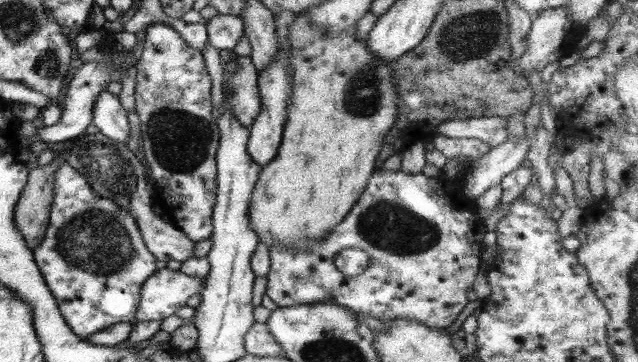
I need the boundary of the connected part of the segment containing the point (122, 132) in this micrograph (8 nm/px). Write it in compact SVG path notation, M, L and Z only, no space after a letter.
M102 91L93 104L92 124L99 128L100 134L126 144L130 134L128 117L120 105L118 96Z

